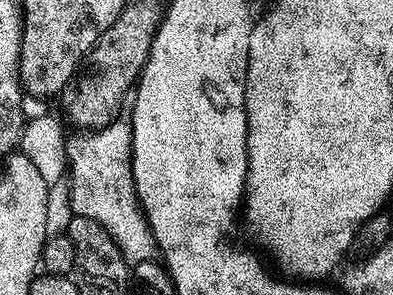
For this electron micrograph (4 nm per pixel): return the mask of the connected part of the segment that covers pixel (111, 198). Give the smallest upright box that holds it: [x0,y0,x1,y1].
[65,88,158,267]

